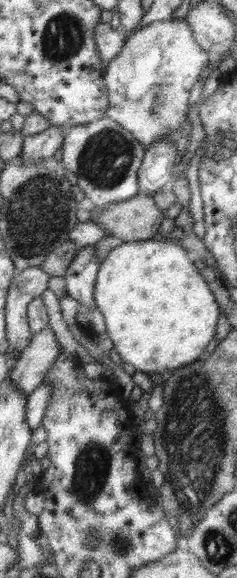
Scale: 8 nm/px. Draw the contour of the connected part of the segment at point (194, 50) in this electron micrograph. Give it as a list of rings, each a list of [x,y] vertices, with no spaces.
[[[170,18],[169,20],[152,22],[135,31],[131,35],[117,58],[109,62],[105,68],[103,79],[109,95],[109,110],[106,117],[125,127],[147,149],[162,138],[170,138],[176,146],[177,158],[187,152],[189,137],[184,135],[181,124],[187,119],[189,108],[189,92],[199,80],[203,70],[208,67],[212,56],[205,52],[195,41],[191,27],[185,18]]]

